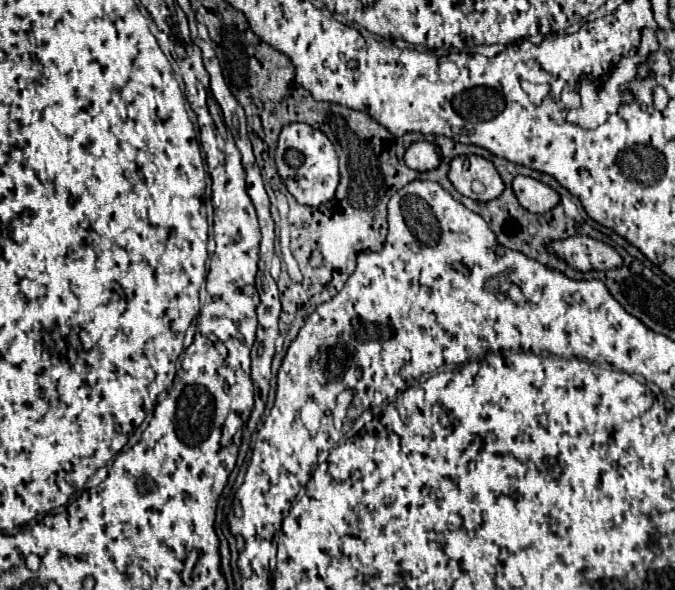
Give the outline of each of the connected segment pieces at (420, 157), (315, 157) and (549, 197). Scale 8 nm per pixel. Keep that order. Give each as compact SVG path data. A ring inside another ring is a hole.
M420 141L420 143L414 143L414 145L408 147L408 151L404 155L404 161L410 169L432 171L440 165L440 153L438 153L434 143Z
M292 123L282 129L276 147L276 165L282 183L300 205L320 207L324 201L330 201L334 197L340 183L338 155L334 151L334 145L322 131L312 129L306 123Z
M520 175L514 179L512 187L520 205L530 213L546 213L560 203L560 195L552 187L534 177Z

